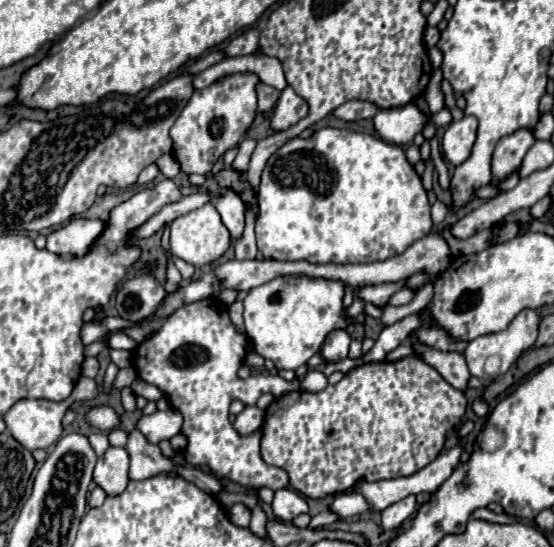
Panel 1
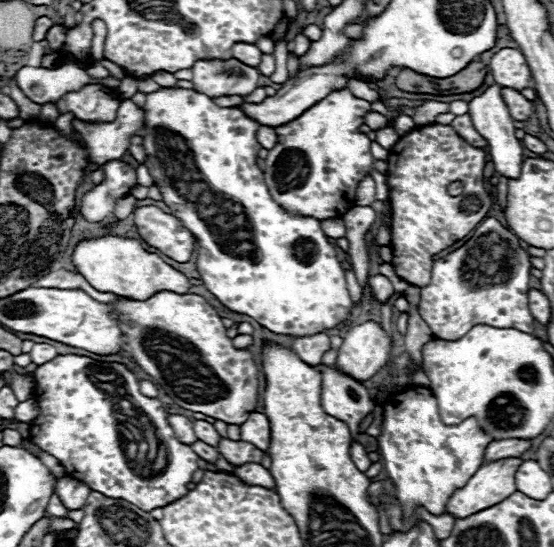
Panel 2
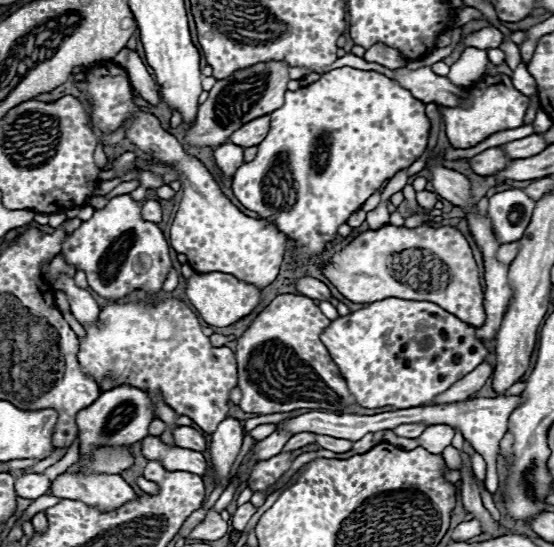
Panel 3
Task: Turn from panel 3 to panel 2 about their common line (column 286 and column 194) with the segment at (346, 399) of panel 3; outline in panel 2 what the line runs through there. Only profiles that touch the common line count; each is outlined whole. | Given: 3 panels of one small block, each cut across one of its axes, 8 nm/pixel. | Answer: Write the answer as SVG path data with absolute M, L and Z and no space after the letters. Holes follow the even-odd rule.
M158 292L158 294L150 296L148 300L126 300L126 298L120 298L118 304L112 304L112 308L120 312L120 328L122 328L124 336L126 336L126 346L128 346L130 356L138 362L138 366L140 366L146 374L150 374L150 376L154 378L156 384L160 384L160 386L164 388L164 392L166 392L178 406L182 406L182 408L186 408L186 410L192 410L192 412L202 412L202 414L212 416L212 418L216 418L216 420L222 420L222 422L226 422L226 424L238 424L238 426L240 426L242 422L246 422L246 418L256 410L256 406L258 406L258 374L260 374L260 370L258 370L258 366L256 366L256 360L254 360L254 356L252 356L250 350L246 350L246 348L234 348L232 338L226 336L226 328L224 328L224 324L220 322L220 316L216 314L216 310L214 310L202 296L198 296L198 294Z

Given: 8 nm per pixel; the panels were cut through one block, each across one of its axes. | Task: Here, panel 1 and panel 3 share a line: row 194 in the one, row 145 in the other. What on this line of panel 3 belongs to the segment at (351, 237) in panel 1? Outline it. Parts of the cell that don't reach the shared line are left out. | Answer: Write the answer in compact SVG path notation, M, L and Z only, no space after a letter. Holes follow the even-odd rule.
M344 66L344 68L336 68L336 70L330 70L326 74L322 74L322 78L314 84L308 84L296 92L286 92L284 96L284 104L274 110L270 114L272 122L270 122L270 132L268 136L258 144L258 154L252 162L246 162L242 164L236 174L234 174L234 180L232 180L232 190L234 190L234 196L252 212L256 212L260 218L272 222L282 234L288 236L290 240L290 254L288 254L288 264L292 264L294 268L300 268L308 262L314 262L318 264L320 262L320 256L326 248L328 242L332 242L338 234L338 226L346 224L348 218L362 208L362 204L366 202L368 196L372 196L376 190L382 190L386 180L390 180L394 174L398 174L400 170L408 168L410 164L414 164L426 150L428 145L428 136L430 136L430 120L425 114L425 104L420 102L418 98L414 98L406 88L402 88L398 82L386 78L384 74L380 72L374 72L374 70L358 70L358 68L350 68L350 66Z

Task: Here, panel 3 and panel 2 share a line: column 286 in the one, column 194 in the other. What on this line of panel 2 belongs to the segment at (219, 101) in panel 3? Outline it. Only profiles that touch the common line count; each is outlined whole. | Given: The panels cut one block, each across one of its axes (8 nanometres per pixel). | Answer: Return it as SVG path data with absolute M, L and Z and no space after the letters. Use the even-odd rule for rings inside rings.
M236 58L230 60L198 60L194 66L194 90L208 94L210 98L222 94L248 96L258 88L260 72L242 64Z

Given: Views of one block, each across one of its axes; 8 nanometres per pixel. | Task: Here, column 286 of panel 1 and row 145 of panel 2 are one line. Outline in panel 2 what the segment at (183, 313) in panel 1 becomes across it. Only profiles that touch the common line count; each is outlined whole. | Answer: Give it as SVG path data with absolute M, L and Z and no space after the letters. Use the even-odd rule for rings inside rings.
M468 114L456 116L456 118L450 122L450 126L452 126L466 142L470 142L472 146L478 146L478 148L486 148L486 146L488 146L486 138L482 138L482 136L476 132L476 128L474 128L474 124L472 124L472 118L470 118ZM386 126L386 128L382 128L382 130L378 130L376 132L376 142L382 146L382 148L386 148L386 150L390 150L394 144L396 144L396 132L394 132L394 128L390 128L390 126Z

